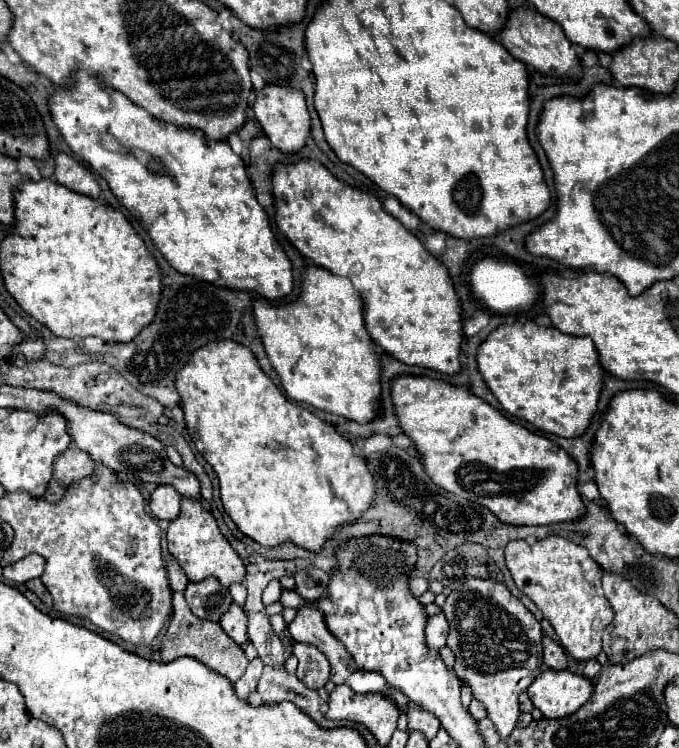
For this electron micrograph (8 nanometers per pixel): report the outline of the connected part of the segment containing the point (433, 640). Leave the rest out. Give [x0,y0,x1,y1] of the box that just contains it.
[426,614,448,650]

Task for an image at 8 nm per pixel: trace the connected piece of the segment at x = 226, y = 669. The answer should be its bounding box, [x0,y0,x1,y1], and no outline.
[162,592,248,682]

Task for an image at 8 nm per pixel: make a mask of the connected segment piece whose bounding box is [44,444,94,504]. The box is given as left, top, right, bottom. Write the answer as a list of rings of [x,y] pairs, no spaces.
[[[74,444],[66,450],[66,454],[58,456],[58,464],[54,464],[54,480],[50,480],[50,488],[46,492],[46,500],[52,504],[60,502],[70,484],[90,476],[94,472],[94,460]]]

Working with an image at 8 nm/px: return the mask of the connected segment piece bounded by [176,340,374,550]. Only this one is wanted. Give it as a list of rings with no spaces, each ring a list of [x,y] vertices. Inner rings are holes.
[[[220,340],[196,352],[176,374],[176,390],[184,410],[186,428],[194,434],[194,446],[214,468],[220,480],[224,510],[248,538],[262,546],[294,542],[306,550],[320,550],[338,524],[352,524],[374,498],[374,480],[364,458],[354,454],[352,444],[308,409],[290,402],[262,372],[250,348]]]

